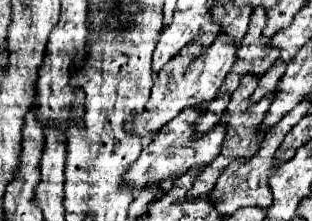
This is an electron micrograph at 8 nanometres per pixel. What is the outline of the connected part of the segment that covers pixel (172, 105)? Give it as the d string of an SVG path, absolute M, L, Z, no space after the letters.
M218 34L218 38L208 48L204 48L198 42L185 46L158 72L144 112L138 118L134 118L132 122L128 122L128 130L136 132L140 138L146 138L148 134L156 134L164 124L168 124L172 118L176 118L184 108L198 108L198 106L204 106L210 100L214 100L226 74L230 72L232 64L236 62L238 48L240 46L228 34Z

